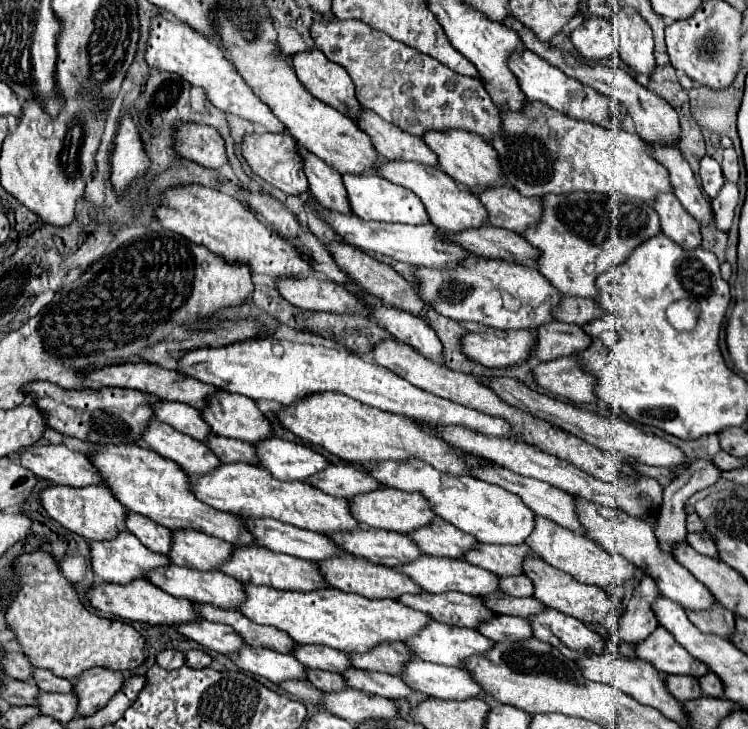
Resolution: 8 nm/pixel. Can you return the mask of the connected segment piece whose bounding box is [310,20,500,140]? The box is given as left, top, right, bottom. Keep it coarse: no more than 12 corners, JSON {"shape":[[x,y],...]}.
{"shape":[[360,20],[314,22],[362,108],[404,132],[500,134],[480,80]]}

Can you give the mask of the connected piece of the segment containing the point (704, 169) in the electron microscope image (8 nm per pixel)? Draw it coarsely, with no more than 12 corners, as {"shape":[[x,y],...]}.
{"shape":[[710,156],[700,160],[702,190],[708,198],[726,182],[720,164]]}

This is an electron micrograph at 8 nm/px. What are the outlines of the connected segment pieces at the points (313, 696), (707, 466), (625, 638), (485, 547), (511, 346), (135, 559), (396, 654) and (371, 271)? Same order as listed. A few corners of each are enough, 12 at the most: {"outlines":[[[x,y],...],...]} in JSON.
{"outlines":[[[284,680],[284,692],[302,702],[318,704],[322,690],[306,680]],[[694,460],[664,488],[654,534],[664,552],[686,540],[686,500],[720,470]],[[646,574],[618,616],[614,638],[636,644],[658,626],[650,604],[658,586]],[[476,544],[462,558],[496,576],[522,574],[530,550]],[[530,330],[464,334],[462,354],[486,368],[528,360]],[[132,532],[88,542],[90,568],[102,582],[126,584],[170,564]],[[378,644],[348,656],[358,670],[400,674],[412,660],[404,644]],[[350,244],[328,246],[336,264],[382,302],[418,314],[412,284]]]}

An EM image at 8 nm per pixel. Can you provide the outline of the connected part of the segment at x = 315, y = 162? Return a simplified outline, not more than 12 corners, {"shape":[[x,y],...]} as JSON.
{"shape":[[296,144],[310,192],[330,210],[350,212],[342,174]]}

